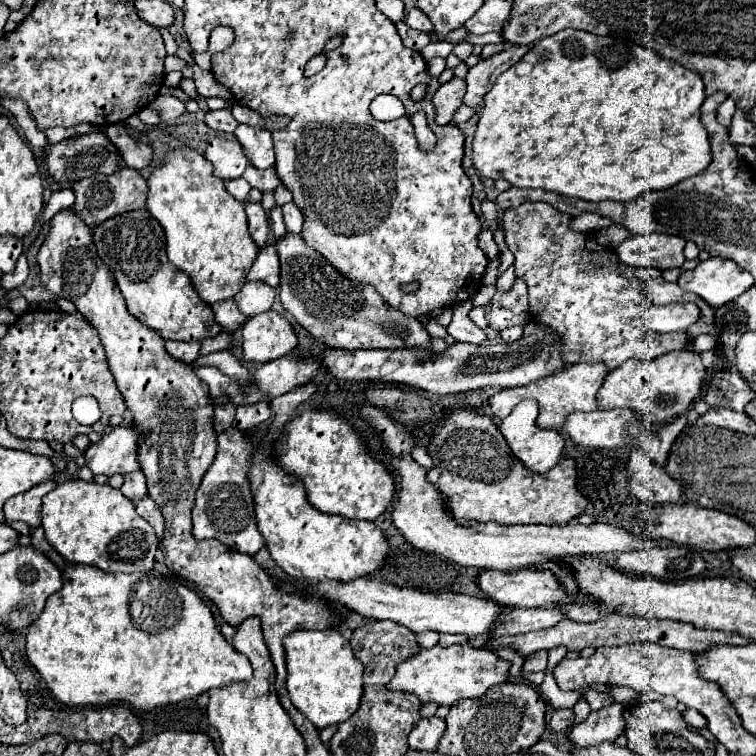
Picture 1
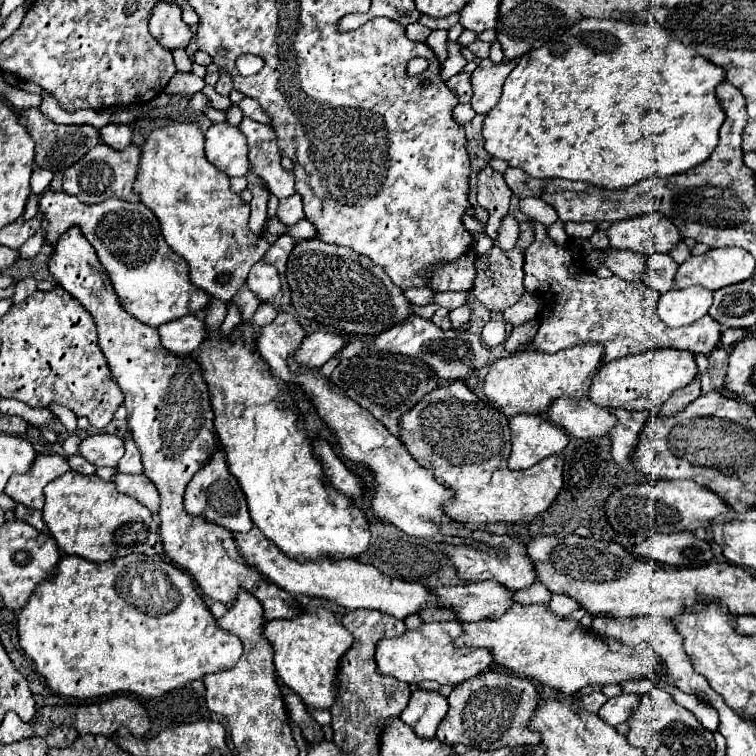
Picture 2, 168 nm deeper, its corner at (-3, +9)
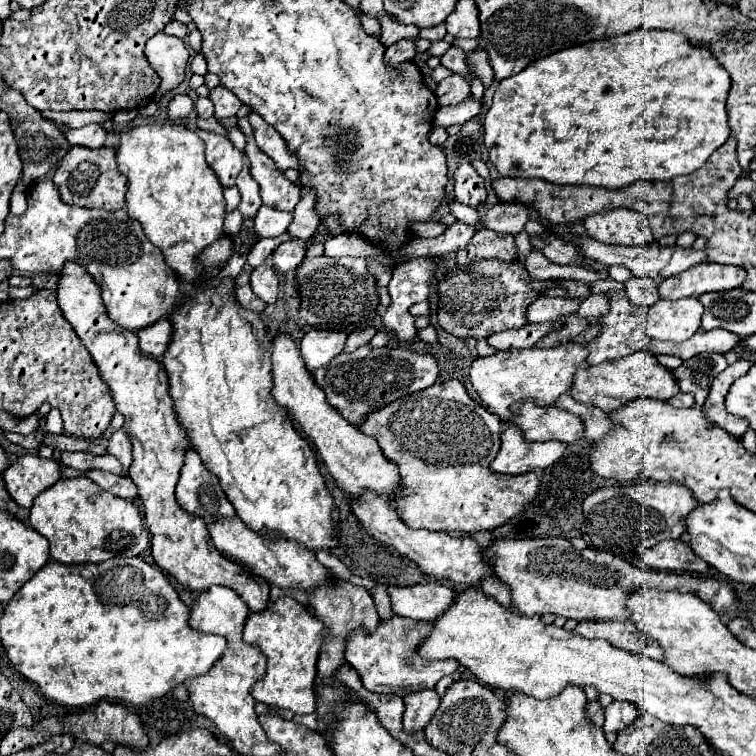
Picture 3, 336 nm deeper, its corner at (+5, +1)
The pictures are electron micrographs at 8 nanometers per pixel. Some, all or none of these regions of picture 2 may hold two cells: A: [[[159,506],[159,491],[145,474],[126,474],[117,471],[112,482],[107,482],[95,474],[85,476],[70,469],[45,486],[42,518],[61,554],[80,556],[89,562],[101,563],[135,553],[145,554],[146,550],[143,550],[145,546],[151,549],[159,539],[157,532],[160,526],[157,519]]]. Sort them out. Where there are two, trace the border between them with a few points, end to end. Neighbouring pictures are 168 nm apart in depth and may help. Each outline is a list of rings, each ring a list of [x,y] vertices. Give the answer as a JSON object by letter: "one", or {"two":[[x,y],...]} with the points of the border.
{"A":{"two":[[112,482],[119,491],[140,501],[156,516]]}}

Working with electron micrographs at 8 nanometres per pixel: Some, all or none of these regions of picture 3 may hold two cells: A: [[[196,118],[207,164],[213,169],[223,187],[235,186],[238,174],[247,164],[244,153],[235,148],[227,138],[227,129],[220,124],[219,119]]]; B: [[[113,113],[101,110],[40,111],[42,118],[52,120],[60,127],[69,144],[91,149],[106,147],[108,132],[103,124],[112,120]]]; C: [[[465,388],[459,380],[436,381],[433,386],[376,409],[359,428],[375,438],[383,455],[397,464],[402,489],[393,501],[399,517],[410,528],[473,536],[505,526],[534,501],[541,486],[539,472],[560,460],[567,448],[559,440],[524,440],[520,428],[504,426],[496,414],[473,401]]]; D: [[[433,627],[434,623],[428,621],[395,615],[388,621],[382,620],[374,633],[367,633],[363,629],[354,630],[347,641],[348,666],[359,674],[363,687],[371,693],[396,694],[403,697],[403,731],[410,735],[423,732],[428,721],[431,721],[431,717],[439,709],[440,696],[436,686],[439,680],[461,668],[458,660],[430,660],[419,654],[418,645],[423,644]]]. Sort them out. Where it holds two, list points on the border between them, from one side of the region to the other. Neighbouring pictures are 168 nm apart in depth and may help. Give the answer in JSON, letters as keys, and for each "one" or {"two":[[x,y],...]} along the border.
{"A":{"two":[[199,130],[214,131],[226,135]]},"B":{"two":[[59,126],[64,125],[76,128],[92,122],[102,126]]},"C":{"two":[[503,425],[500,447],[490,462],[490,469],[508,474],[534,470],[538,472]]},"D":{"two":[[436,688],[420,689],[416,692],[407,693],[403,697]]}}

